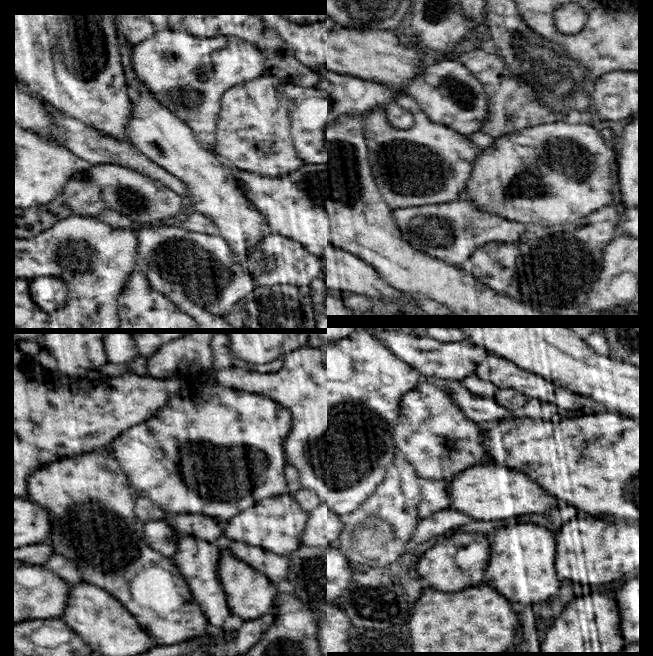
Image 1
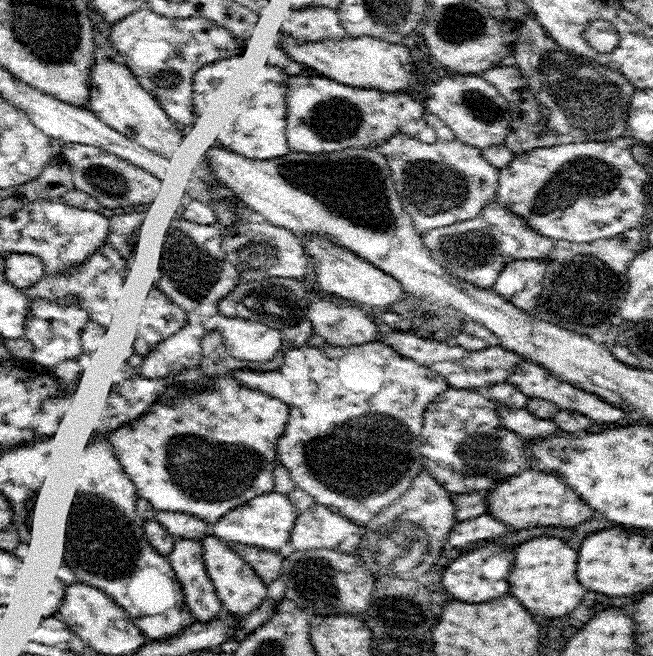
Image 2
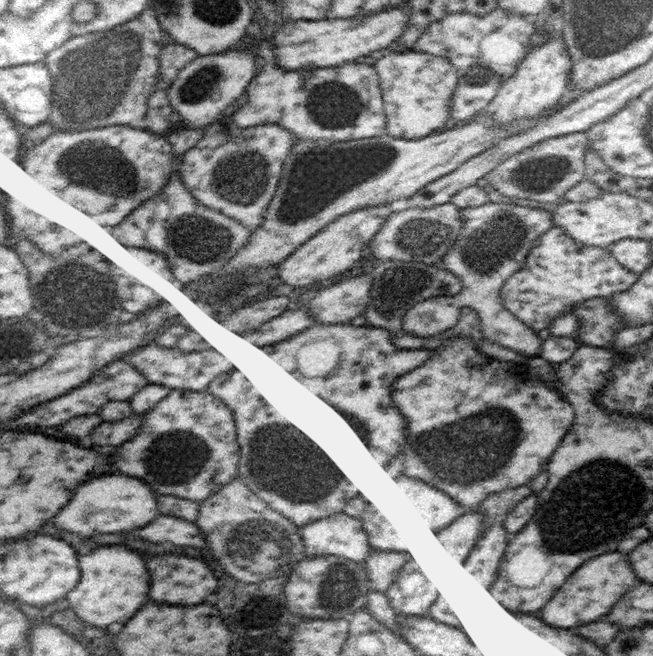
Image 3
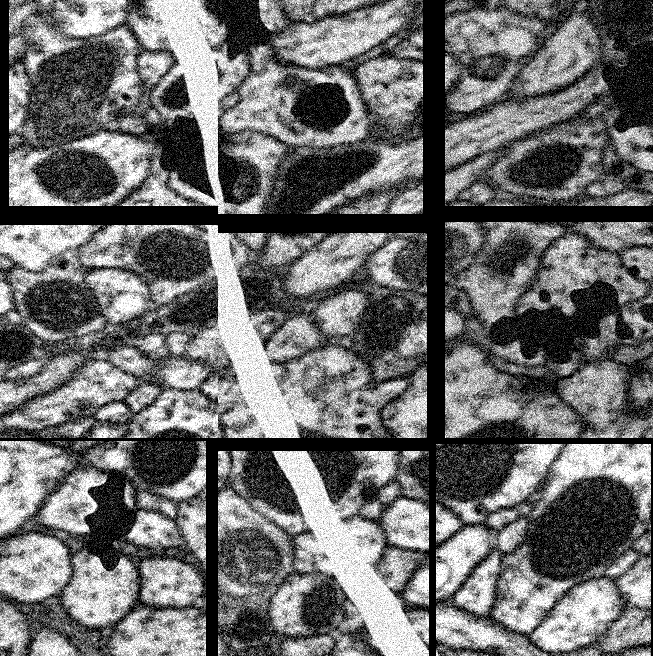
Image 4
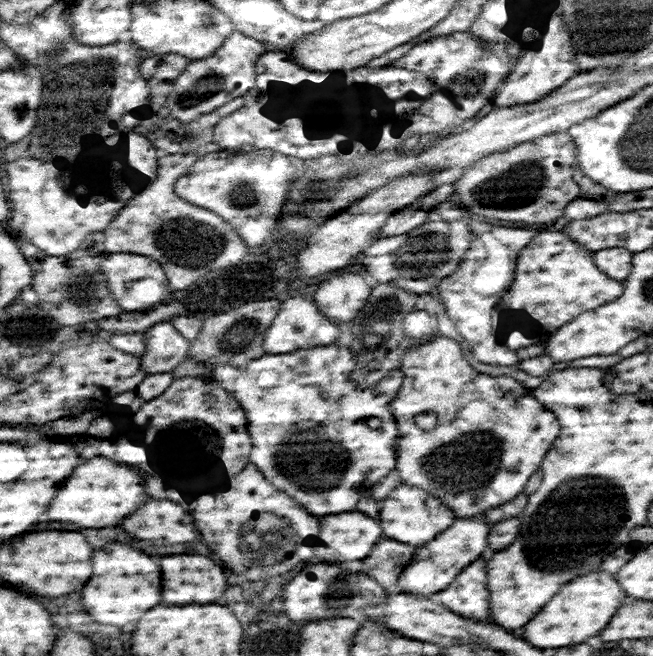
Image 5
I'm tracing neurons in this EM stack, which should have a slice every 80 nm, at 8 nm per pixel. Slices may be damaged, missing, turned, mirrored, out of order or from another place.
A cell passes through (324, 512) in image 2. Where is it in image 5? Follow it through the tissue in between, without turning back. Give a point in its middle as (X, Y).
(346, 538)

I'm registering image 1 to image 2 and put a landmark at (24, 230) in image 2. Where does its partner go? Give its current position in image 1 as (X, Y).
(50, 249)

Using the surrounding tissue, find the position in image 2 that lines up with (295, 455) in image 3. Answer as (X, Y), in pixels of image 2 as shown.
(359, 449)

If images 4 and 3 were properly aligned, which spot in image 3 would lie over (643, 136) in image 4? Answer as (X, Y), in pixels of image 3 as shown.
(625, 145)

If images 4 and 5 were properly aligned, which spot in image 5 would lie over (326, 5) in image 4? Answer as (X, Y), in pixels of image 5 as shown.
(332, 13)

